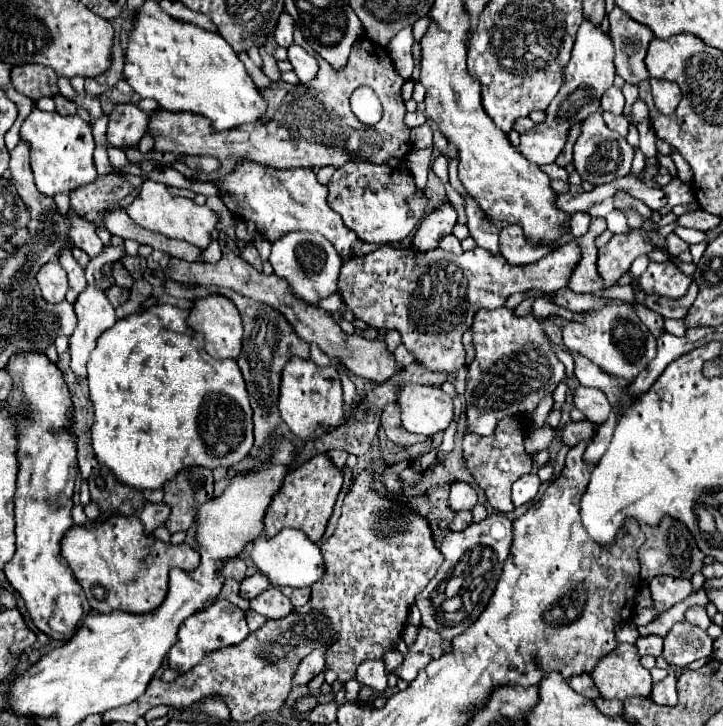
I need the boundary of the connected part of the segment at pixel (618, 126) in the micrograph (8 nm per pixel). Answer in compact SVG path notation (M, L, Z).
M603 113L603 119L607 123L607 127L611 127L611 131L617 131L619 135L627 137L629 133L629 121L625 115L611 115L611 113Z

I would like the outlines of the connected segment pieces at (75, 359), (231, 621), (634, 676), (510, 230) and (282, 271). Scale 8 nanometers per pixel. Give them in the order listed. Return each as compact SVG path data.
M89 285L75 301L77 313L77 329L71 335L69 353L71 353L71 369L75 371L77 379L87 377L87 359L91 351L97 347L97 339L103 331L115 325L115 309L105 297L101 289Z
M215 601L213 605L209 605L207 609L203 611L197 611L195 615L191 615L189 619L185 619L179 627L179 635L177 635L177 643L171 647L169 651L169 659L167 659L167 665L169 669L175 669L179 673L185 673L187 669L195 667L201 663L201 659L215 651L215 649L223 649L223 647L231 647L231 645L237 645L241 643L245 637L249 635L249 627L247 627L247 621L245 621L245 613L229 603L229 601Z
M619 643L615 651L601 657L591 677L605 699L625 701L629 697L649 697L653 689L651 673L641 665L633 643Z
M507 225L505 229L501 229L499 233L499 251L501 255L507 259L507 263L511 265L527 265L527 263L535 263L541 257L545 257L553 247L565 245L569 243L573 237L567 233L563 239L559 239L555 245L547 245L547 247L533 247L525 241L523 237L523 229L519 225Z
M295 231L277 239L271 247L269 261L275 269L275 275L287 279L287 283L291 283L291 291L295 291L299 299L307 299L307 303L315 303L315 307L319 305L321 299L337 293L337 277L343 261L335 251L333 243L319 233Z

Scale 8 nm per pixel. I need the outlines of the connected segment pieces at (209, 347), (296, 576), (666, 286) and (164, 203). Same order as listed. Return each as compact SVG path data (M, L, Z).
M207 295L193 299L187 323L199 331L205 341L205 351L215 359L233 357L241 351L243 323L237 307L223 295Z
M285 529L275 535L275 539L259 537L253 541L251 559L255 565L269 577L269 581L277 587L289 585L289 587L311 587L315 581L323 579L325 575L325 561L321 555L321 549L303 535L299 529Z
M673 261L649 263L647 271L639 277L639 285L645 293L655 293L665 299L679 299L687 293L693 279L679 271Z
M145 181L141 185L139 197L125 211L137 225L149 231L163 233L165 237L171 237L171 239L187 241L199 249L207 249L211 245L211 231L219 223L219 215L211 211L207 205L197 205L193 203L193 199L187 199L187 197L173 197L169 195L167 186L157 181Z

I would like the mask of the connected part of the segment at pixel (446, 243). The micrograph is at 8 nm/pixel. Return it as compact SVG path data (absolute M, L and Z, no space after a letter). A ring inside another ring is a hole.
M445 235L441 241L439 241L439 247L445 249L445 251L451 251L455 255L463 253L463 247L461 247L461 241L455 237L455 235Z

